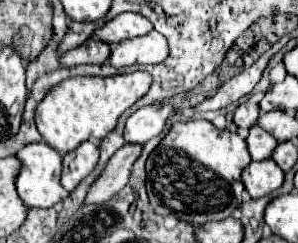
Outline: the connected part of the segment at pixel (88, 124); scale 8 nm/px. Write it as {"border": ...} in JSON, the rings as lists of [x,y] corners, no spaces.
{"border":[[[145,71],[115,75],[115,77],[69,77],[55,85],[37,105],[35,123],[47,145],[61,155],[73,151],[87,139],[103,139],[115,129],[119,115],[139,101],[151,85],[151,75]]]}

